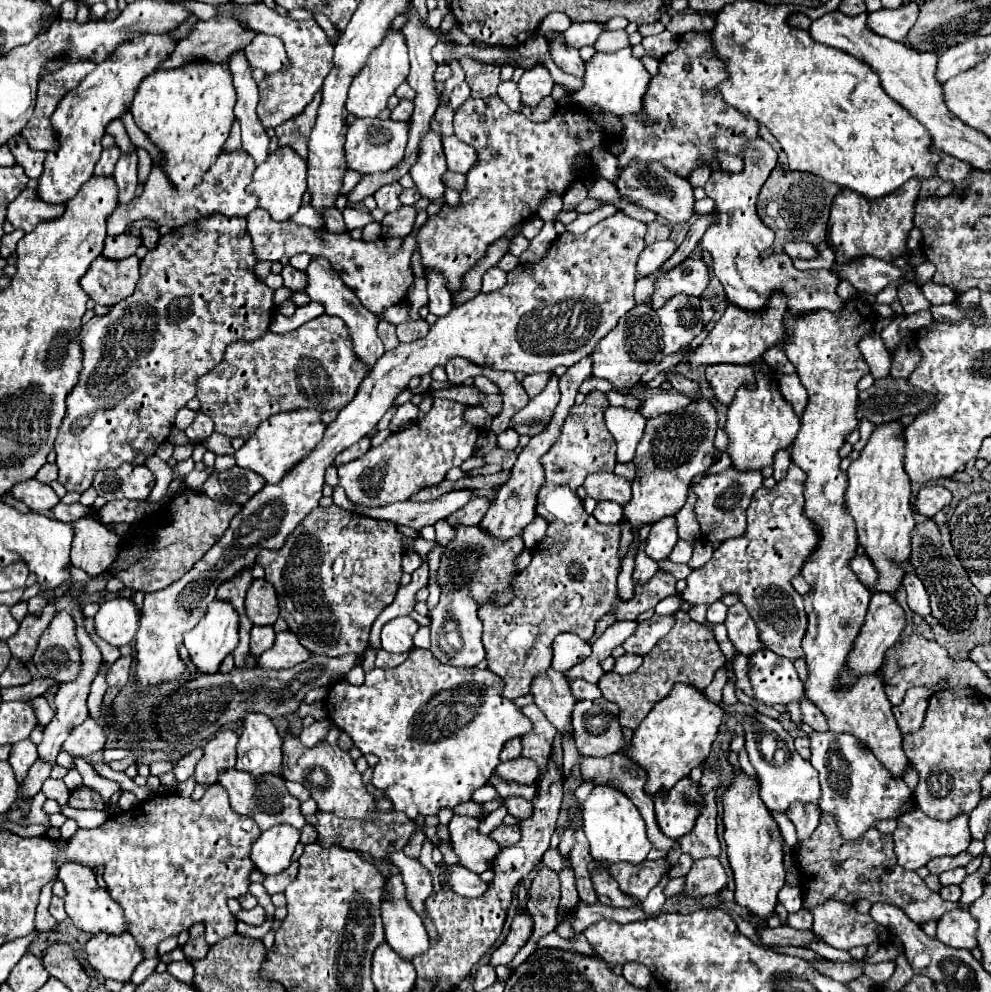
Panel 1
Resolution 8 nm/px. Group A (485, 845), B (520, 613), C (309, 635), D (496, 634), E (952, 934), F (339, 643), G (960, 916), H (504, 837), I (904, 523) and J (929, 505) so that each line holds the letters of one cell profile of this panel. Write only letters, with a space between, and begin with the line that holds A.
A
B D
C F
E G
H
I
J

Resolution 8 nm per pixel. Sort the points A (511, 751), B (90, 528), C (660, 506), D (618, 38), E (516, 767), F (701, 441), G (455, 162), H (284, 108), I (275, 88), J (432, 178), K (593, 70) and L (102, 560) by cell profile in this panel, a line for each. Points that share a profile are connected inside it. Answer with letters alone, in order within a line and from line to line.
A
B L
C F
D
E
G
H I
J
K

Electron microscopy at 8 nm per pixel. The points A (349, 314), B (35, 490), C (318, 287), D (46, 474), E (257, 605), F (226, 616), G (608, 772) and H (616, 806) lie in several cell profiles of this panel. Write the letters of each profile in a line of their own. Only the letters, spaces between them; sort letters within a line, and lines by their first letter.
A C
B
D
E
F
G
H

